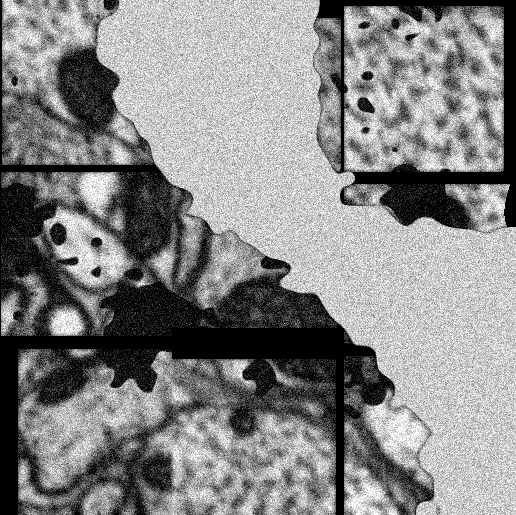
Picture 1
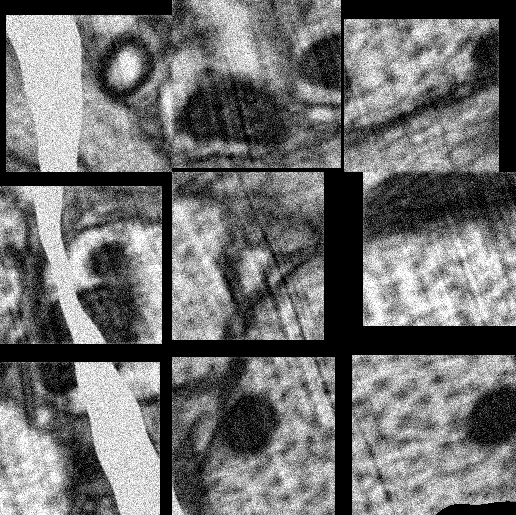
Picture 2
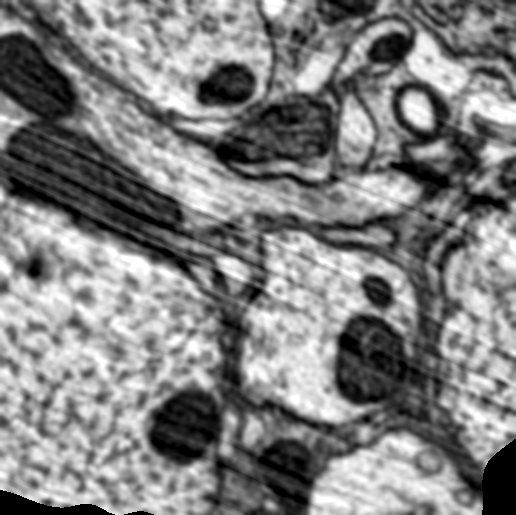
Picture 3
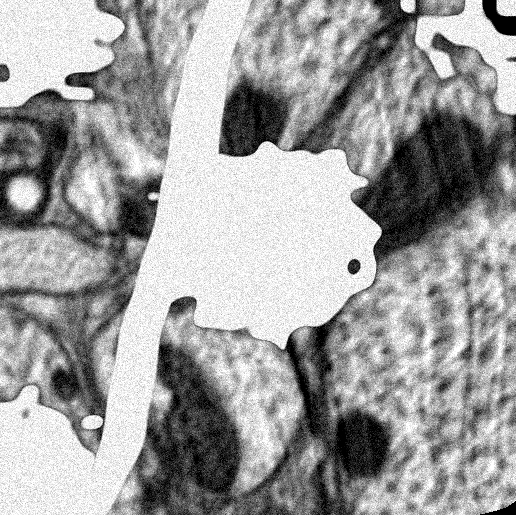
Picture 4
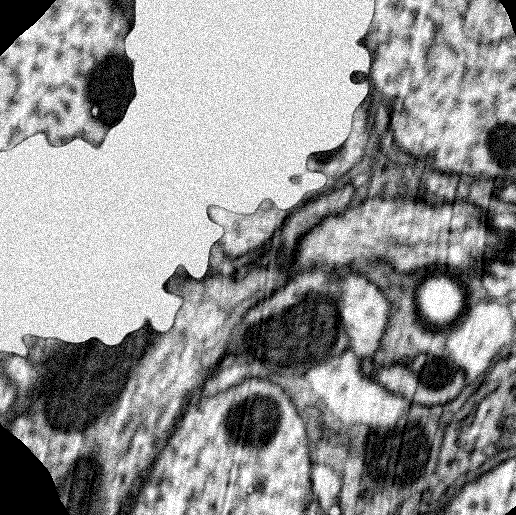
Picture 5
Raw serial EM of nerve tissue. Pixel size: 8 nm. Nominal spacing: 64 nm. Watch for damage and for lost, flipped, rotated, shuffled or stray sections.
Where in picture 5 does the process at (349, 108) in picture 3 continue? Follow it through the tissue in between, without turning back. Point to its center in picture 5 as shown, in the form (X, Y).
(364, 310)

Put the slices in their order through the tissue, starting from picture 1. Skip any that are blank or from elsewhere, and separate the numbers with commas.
1, 4, 2, 5, 3

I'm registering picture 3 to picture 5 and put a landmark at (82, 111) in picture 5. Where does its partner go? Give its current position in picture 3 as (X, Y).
(141, 421)

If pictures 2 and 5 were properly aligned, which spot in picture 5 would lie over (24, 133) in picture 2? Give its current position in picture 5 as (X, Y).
(451, 223)

